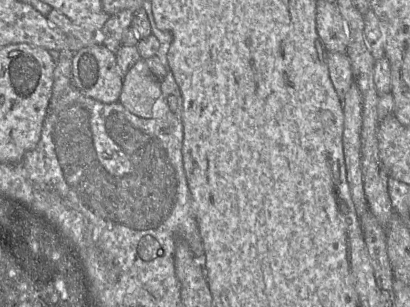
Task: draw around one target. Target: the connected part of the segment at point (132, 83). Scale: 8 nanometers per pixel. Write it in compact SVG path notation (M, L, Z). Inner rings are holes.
M140 59L123 77L119 102L132 114L151 118L153 105L160 95L160 82L145 60Z

